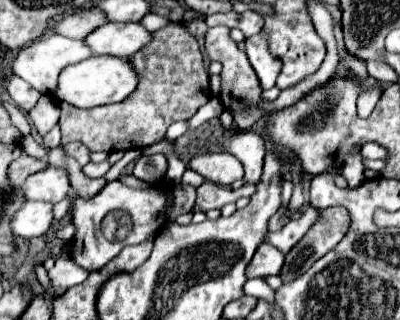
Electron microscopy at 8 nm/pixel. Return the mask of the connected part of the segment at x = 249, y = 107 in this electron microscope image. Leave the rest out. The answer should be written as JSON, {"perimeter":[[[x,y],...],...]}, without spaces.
{"perimeter":[[[214,26],[208,28],[206,32],[206,52],[210,60],[218,60],[222,64],[222,94],[220,100],[224,104],[224,108],[228,108],[234,116],[234,122],[238,124],[240,130],[248,130],[258,118],[266,116],[266,112],[256,108],[256,102],[262,98],[262,88],[258,86],[258,78],[254,68],[250,68],[250,62],[246,60],[246,54],[236,46],[236,42],[230,38],[230,28],[226,26]]]}

